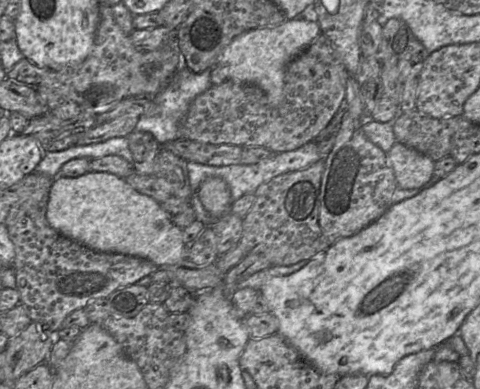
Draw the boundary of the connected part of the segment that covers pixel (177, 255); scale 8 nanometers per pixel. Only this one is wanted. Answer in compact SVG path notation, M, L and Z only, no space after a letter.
M88 172L75 178L54 178L46 219L60 235L97 252L142 258L159 268L186 258L183 230L172 222L161 205L111 173Z

